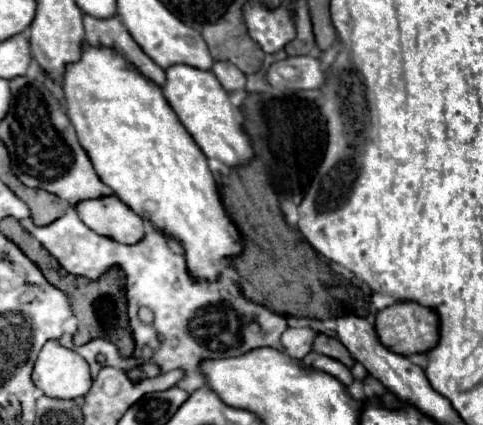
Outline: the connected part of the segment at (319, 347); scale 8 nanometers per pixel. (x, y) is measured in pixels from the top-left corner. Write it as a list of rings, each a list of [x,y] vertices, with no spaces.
[[[319,334],[319,336],[315,338],[313,350],[315,350],[315,352],[319,352],[319,354],[331,356],[331,358],[335,358],[335,360],[343,362],[347,368],[351,368],[351,366],[355,364],[355,360],[353,360],[353,356],[347,352],[347,348],[345,348],[339,340],[335,340],[335,338],[329,338],[329,336]]]

